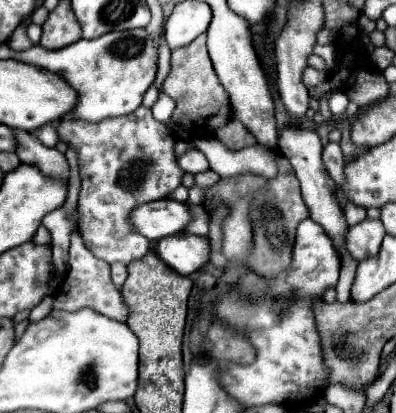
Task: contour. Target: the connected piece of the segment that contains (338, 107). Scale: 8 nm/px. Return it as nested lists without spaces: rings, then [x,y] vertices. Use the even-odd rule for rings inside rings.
[[[336,90],[334,94],[328,94],[328,106],[330,106],[334,116],[342,116],[346,112],[346,108],[348,108],[346,94],[342,90]]]

